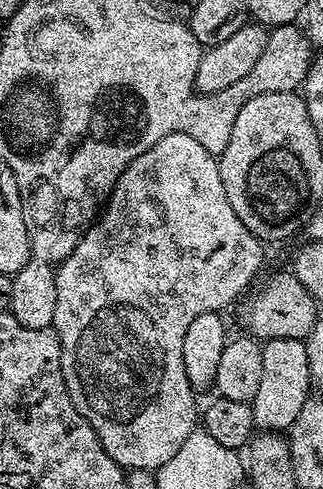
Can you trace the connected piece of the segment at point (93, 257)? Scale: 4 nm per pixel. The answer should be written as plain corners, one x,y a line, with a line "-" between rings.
172,134
163,136
159,144
151,144
151,148
131,160
127,168
119,176
114,188
100,212
99,217
86,231
74,251
59,263
55,276
55,316
51,329
59,336
61,345
61,363
63,364
63,380
67,388
67,396
71,396
71,404
79,408
79,416
95,428
95,436
99,436
99,444
126,471
148,470
160,471
163,464
167,464
179,447
191,436
193,430
199,426
199,406
197,410
198,395
187,380
187,368
183,368
183,352
180,338
187,332
187,324
195,320
195,316
203,316
203,312
225,312
225,309
248,288
253,277
261,270
261,261
265,254
261,239
256,238
235,216
235,208
231,208
231,200
227,200
227,191
223,188
223,176
217,167
218,159
199,140
186,134

